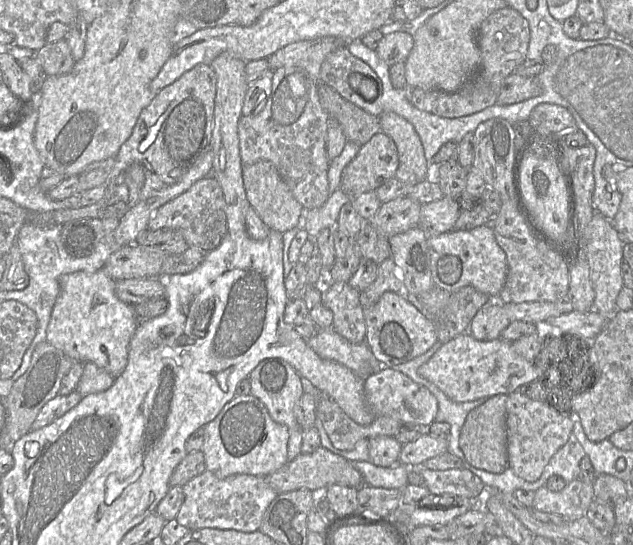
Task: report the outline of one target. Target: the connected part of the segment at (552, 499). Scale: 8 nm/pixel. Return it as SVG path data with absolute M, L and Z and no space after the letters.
M577 478L559 492L550 491L541 486L535 491L533 509L562 516L565 520L576 520L586 516L594 501L593 482L584 482Z

